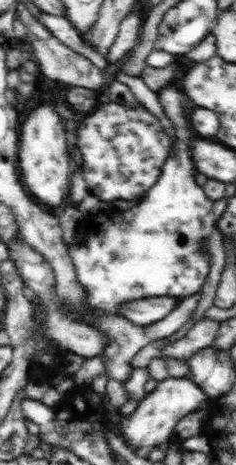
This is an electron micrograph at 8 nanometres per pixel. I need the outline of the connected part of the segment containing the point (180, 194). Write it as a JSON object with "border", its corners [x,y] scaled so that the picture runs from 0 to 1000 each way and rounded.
{"border":[[[737,172],[712,185],[703,185],[686,196],[669,198],[669,213],[678,224],[695,232],[695,243],[703,243],[703,252],[737,265],[737,273],[746,280],[750,303],[742,310],[725,314],[725,323],[716,325],[716,338],[703,340],[703,348],[695,348],[695,357],[686,357],[686,366],[678,370],[678,378],[669,378],[669,387],[661,387],[661,396],[623,409],[610,419],[602,419],[602,430],[585,434],[568,445],[551,447],[530,456],[492,456],[466,452],[458,456],[424,456],[386,460],[377,467],[364,467],[364,473],[339,482],[318,499],[318,525],[288,533],[288,548],[305,553],[305,566],[314,566],[314,578],[322,578],[322,596],[331,596],[331,604],[339,604],[339,617],[356,617],[356,630],[364,630],[364,645],[356,645],[356,654],[339,658],[339,662],[292,662],[292,658],[275,658],[280,649],[258,649],[258,641],[246,637],[246,652],[254,652],[254,660],[263,660],[263,669],[288,677],[288,682],[305,682],[305,686],[322,686],[331,692],[364,695],[386,690],[398,684],[386,684],[386,671],[369,671],[369,665],[398,665],[398,669],[432,669],[432,673],[449,673],[466,680],[500,677],[504,665],[530,649],[555,645],[585,645],[597,641],[627,639],[665,639],[665,637],[725,637],[746,643],[780,643],[797,641],[797,637],[814,637],[814,632],[831,632],[831,628],[847,628],[856,615],[864,615],[864,602],[881,594],[886,583],[886,557],[881,557],[881,538],[860,538],[869,531],[869,520],[881,516],[877,512],[890,508],[898,495],[907,495],[907,484],[915,482],[915,460],[903,456],[903,439],[894,426],[873,422],[864,406],[847,402],[831,389],[822,387],[822,370],[839,368],[809,342],[814,329],[805,329],[805,318],[814,318],[814,305],[843,297],[814,277],[814,260],[805,260],[805,249],[814,249],[814,237],[831,232],[831,226],[797,213],[797,204],[771,196],[771,187],[763,187],[763,172]]]}

